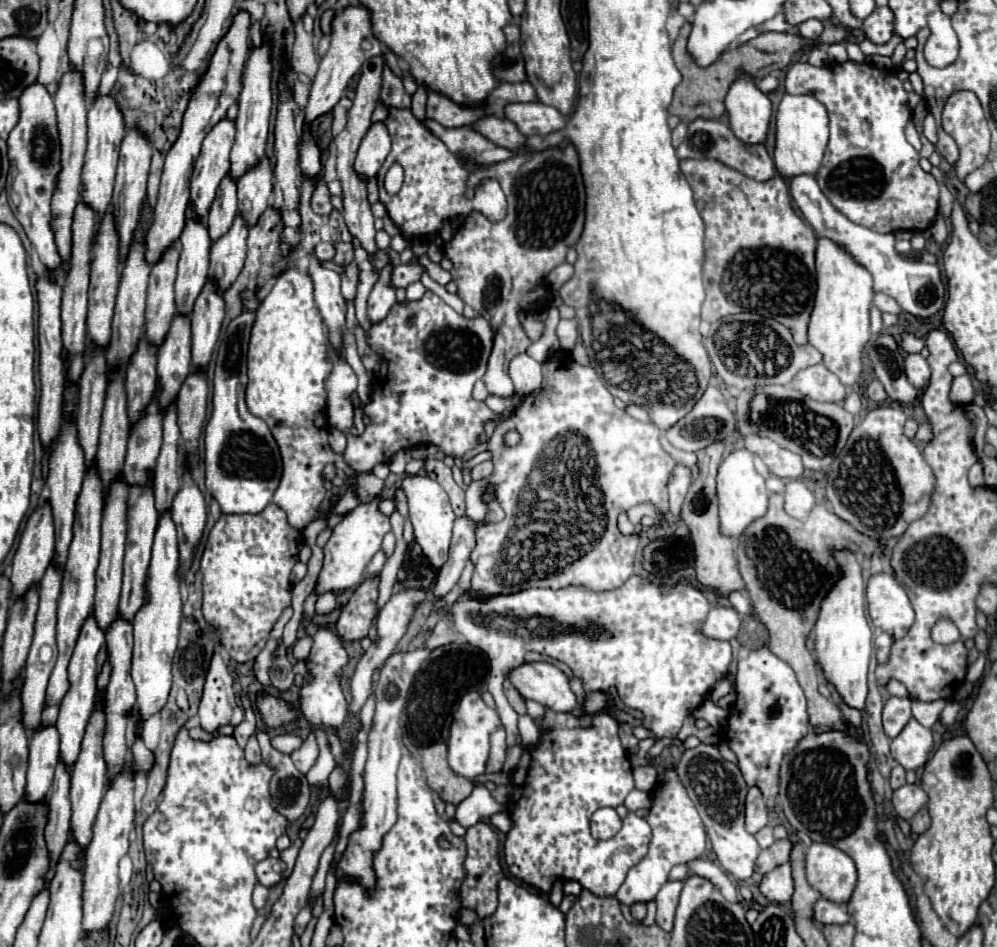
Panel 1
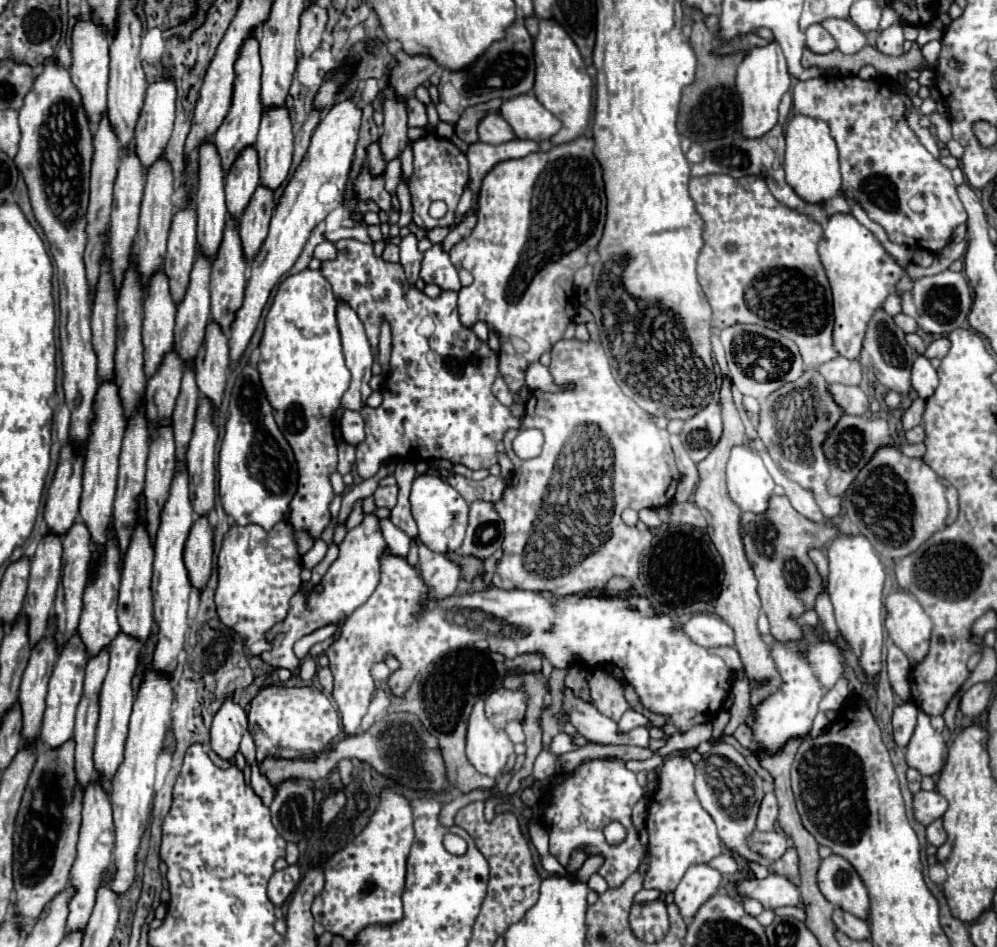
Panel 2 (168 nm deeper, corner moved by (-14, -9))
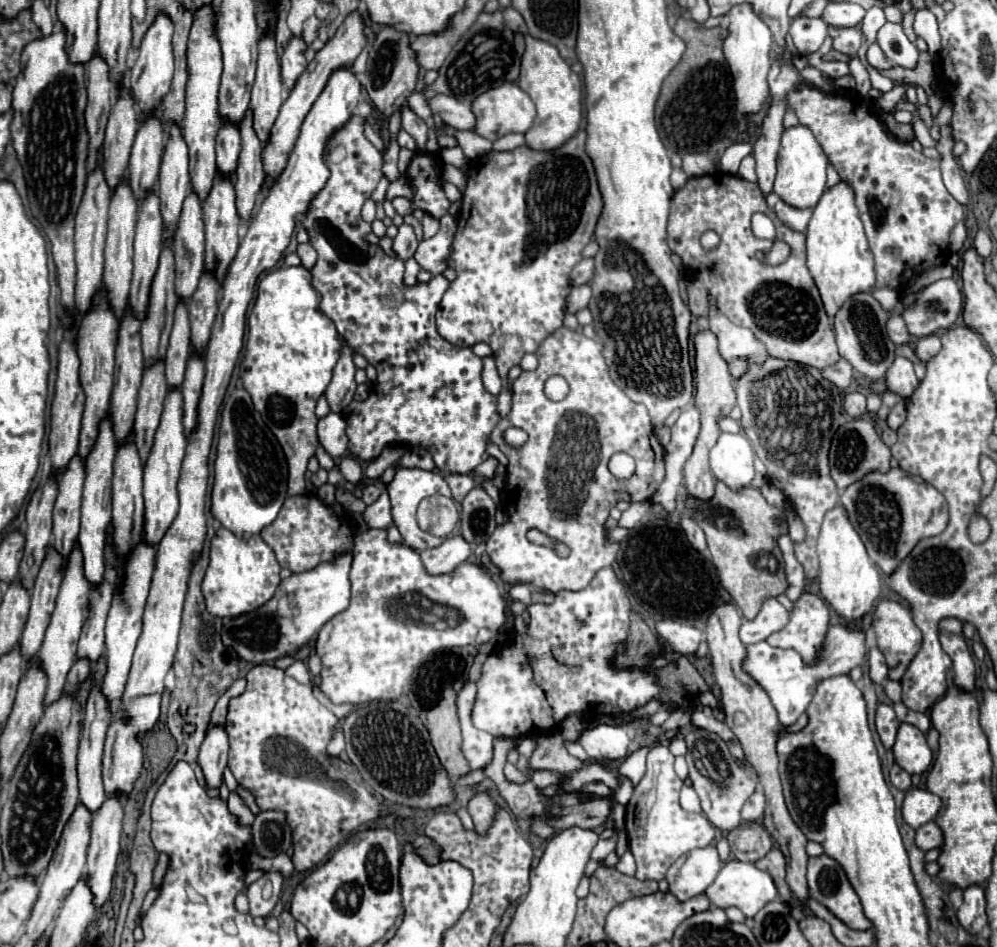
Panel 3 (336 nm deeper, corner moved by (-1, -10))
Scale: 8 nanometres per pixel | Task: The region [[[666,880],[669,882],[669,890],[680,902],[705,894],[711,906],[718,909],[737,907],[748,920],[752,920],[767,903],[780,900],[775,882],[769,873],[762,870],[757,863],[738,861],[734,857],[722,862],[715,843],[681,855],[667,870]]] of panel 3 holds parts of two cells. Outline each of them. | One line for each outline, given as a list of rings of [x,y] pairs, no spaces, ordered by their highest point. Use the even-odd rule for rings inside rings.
[[[715,843],[689,851],[667,870],[669,890],[680,902],[704,894],[717,878],[723,864]]]
[[[731,857],[724,862],[723,867],[719,870],[717,878],[704,892],[710,900],[711,906],[718,909],[727,909],[737,907],[748,920],[752,920],[760,909],[763,909],[767,903],[774,900],[780,900],[775,882],[765,870],[762,870],[757,863],[738,861],[737,858]]]

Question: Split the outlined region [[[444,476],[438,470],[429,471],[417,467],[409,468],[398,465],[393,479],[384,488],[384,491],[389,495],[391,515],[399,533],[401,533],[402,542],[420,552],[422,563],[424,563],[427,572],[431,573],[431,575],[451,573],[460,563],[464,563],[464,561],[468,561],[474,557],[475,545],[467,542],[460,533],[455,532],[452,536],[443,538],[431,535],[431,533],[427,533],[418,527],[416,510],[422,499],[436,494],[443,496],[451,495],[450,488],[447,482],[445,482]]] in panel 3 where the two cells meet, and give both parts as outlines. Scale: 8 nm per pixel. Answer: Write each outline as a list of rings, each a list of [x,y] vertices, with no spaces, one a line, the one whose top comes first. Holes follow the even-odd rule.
[[[398,465],[397,471],[390,483],[387,483],[384,491],[388,493],[391,503],[391,515],[393,516],[394,524],[397,526],[399,533],[401,533],[402,542],[412,547],[417,552],[423,552],[424,549],[438,547],[439,544],[445,541],[443,537],[431,535],[418,527],[416,521],[417,506],[422,499],[431,497],[431,495],[441,494],[443,496],[450,496],[450,488],[445,482],[444,474],[438,470],[426,470],[417,467],[405,467]]]
[[[455,532],[438,547],[424,549],[420,556],[427,572],[431,575],[442,575],[451,573],[460,563],[473,559],[474,546],[463,535]]]

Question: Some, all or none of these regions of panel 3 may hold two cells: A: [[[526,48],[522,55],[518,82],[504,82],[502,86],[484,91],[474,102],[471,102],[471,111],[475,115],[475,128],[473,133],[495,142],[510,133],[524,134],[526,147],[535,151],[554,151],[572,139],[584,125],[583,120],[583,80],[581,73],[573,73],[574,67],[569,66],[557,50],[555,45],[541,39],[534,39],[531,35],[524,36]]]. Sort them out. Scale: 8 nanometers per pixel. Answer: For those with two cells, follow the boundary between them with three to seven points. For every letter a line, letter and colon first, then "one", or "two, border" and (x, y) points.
A: two, border (518, 82), (518, 86), (530, 98), (535, 108), (533, 122), (523, 133)

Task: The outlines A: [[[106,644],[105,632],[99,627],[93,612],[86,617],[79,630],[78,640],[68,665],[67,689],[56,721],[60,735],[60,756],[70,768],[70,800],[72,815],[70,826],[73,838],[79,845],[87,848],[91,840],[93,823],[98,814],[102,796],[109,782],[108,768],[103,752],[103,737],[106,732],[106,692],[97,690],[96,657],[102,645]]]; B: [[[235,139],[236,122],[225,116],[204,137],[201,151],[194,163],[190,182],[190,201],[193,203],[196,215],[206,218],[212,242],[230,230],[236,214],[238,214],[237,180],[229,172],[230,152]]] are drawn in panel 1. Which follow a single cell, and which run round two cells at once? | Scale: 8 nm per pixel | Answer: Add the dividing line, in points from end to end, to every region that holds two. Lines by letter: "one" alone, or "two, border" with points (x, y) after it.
A: two, border (97, 690), (79, 744), (79, 752), (70, 769)
B: two, border (229, 172), (219, 182), (214, 198), (209, 204), (206, 217)

